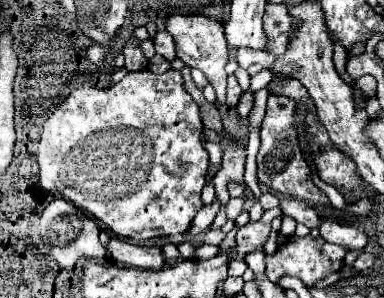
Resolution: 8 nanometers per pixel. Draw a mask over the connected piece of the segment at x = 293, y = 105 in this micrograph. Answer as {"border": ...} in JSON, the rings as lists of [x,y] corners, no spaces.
{"border":[[[269,94],[267,100],[267,112],[261,126],[261,148],[257,154],[257,176],[259,182],[269,186],[275,192],[289,194],[293,198],[299,198],[313,206],[331,206],[325,192],[321,192],[311,178],[311,168],[303,156],[303,150],[299,146],[299,134],[295,128],[295,114],[297,114],[297,102],[287,96]]]}

